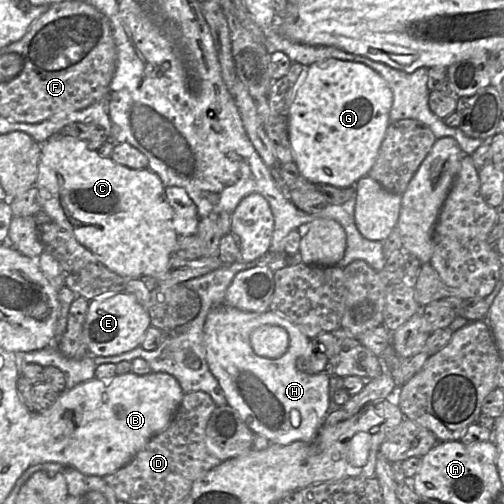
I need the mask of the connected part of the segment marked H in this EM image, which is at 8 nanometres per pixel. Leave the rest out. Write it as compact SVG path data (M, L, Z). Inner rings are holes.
M227 304L212 309L207 315L204 325L204 346L206 360L211 373L218 380L227 404L234 408L241 420L255 433L266 437L270 443L288 445L295 441L311 442L324 425L329 413L330 374L322 371L307 371L306 358L315 355L311 339L289 319L272 311L261 313L242 311ZM261 326L280 326L286 330L289 345L286 352L279 358L266 358L257 355L251 346L250 335Z

